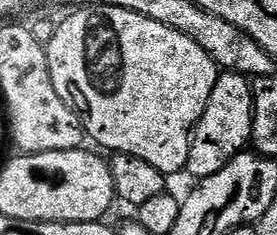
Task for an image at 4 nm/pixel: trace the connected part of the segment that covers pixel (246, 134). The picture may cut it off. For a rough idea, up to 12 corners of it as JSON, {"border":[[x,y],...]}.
{"border":[[221,71],[187,175],[218,174],[252,139],[252,80]]}

